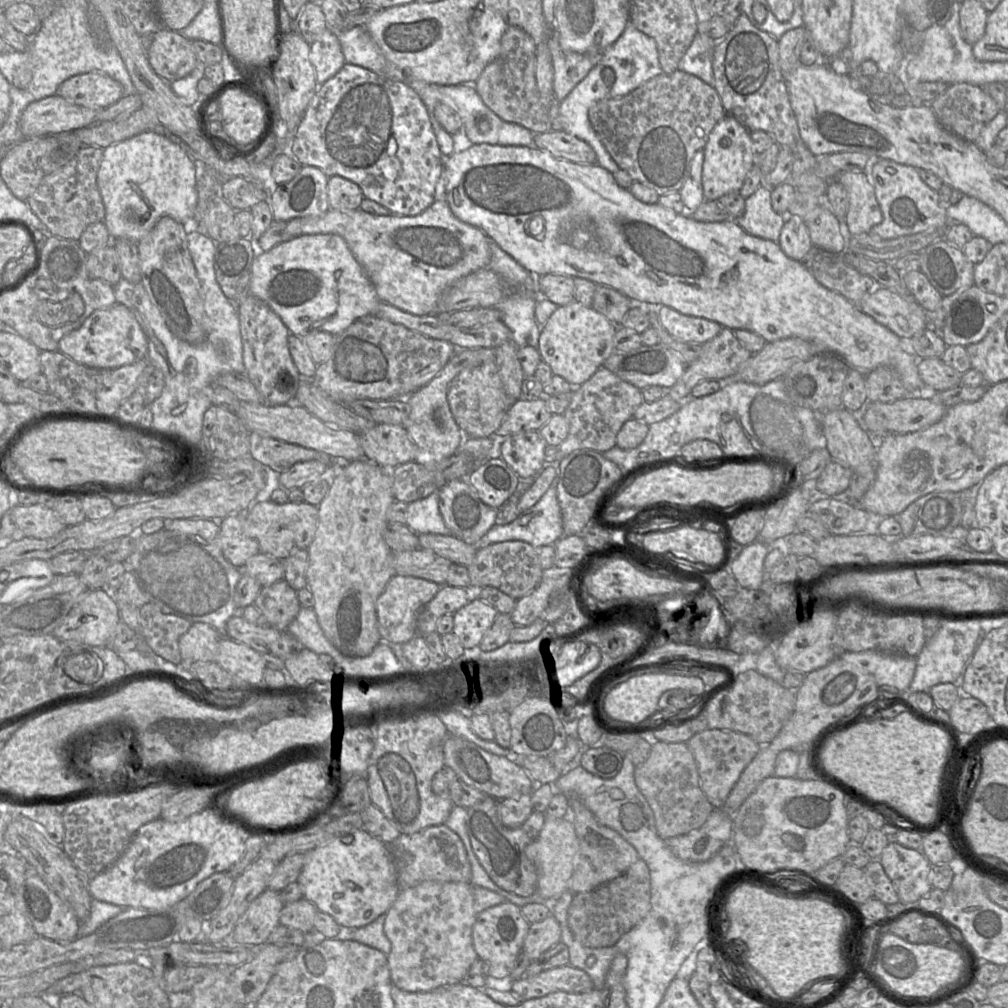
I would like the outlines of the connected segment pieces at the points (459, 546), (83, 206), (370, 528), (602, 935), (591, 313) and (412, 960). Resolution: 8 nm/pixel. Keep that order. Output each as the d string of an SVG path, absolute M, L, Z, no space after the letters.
M423 533L418 535L419 547L433 551L452 563L468 567L474 560L477 546L468 544L453 535Z
M84 146L66 165L45 176L37 189L26 200L31 210L48 227L52 235L79 241L84 230L93 223L104 221L106 211L97 185L98 170L104 149L97 146Z
M365 458L354 460L346 463L331 479L331 484L328 493L318 505L318 526L316 534L310 546L308 547L309 560L307 569L307 587L311 590L314 596L314 609L318 618L318 622L322 631L328 640L341 652L349 656L363 657L369 655L373 649L383 641L378 629L378 620L376 612L376 602L378 597L383 593L385 587L391 578L396 575L393 567L394 552L386 544L384 532L389 522L387 518L387 510L395 501L392 487L391 469L385 469Z
M639 858L617 878L590 891L575 893L567 912L568 926L573 936L587 947L612 946L646 917L650 911L650 898L650 871Z
M573 300L567 305L558 306L542 326L538 351L554 375L564 378L573 388L579 387L589 380L615 351L614 336L617 327L592 307Z
M424 881L401 889L386 914L384 932L392 946L388 954L388 964L393 985L407 992L426 992L465 982L469 968L478 958L472 944L472 927L477 912L471 882Z

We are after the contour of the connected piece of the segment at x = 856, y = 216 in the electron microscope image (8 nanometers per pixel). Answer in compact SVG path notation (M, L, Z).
M864 171L843 172L836 177L848 193L845 221L851 235L868 233L883 220L870 177Z

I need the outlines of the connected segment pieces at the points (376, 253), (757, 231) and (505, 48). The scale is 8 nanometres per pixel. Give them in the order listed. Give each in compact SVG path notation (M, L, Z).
M435 200L427 209L416 216L372 215L361 209L339 211L329 209L323 215L299 217L289 221L274 221L259 238L265 252L282 242L308 234L337 234L344 238L349 249L375 286L380 301L387 302L415 315L438 314L438 303L444 291L458 280L471 273L489 267L490 239L470 224L460 221L445 200Z
M762 183L757 190L746 199L744 214L734 220L736 220L748 234L778 242L781 230L786 222L786 216L776 212L772 208L771 189L772 188L765 183Z
M508 27L501 38L499 55L484 69L475 82L475 88L484 104L502 120L518 124L533 134L559 131L562 130L559 113L560 101L557 100L554 94L543 95L538 90L536 83L536 52L537 44L529 34L518 27Z

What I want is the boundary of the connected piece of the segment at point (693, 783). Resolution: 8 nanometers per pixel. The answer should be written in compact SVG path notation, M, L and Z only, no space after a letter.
M654 742L648 758L635 766L634 779L653 811L663 840L700 828L715 809L701 789L697 764L687 743Z

